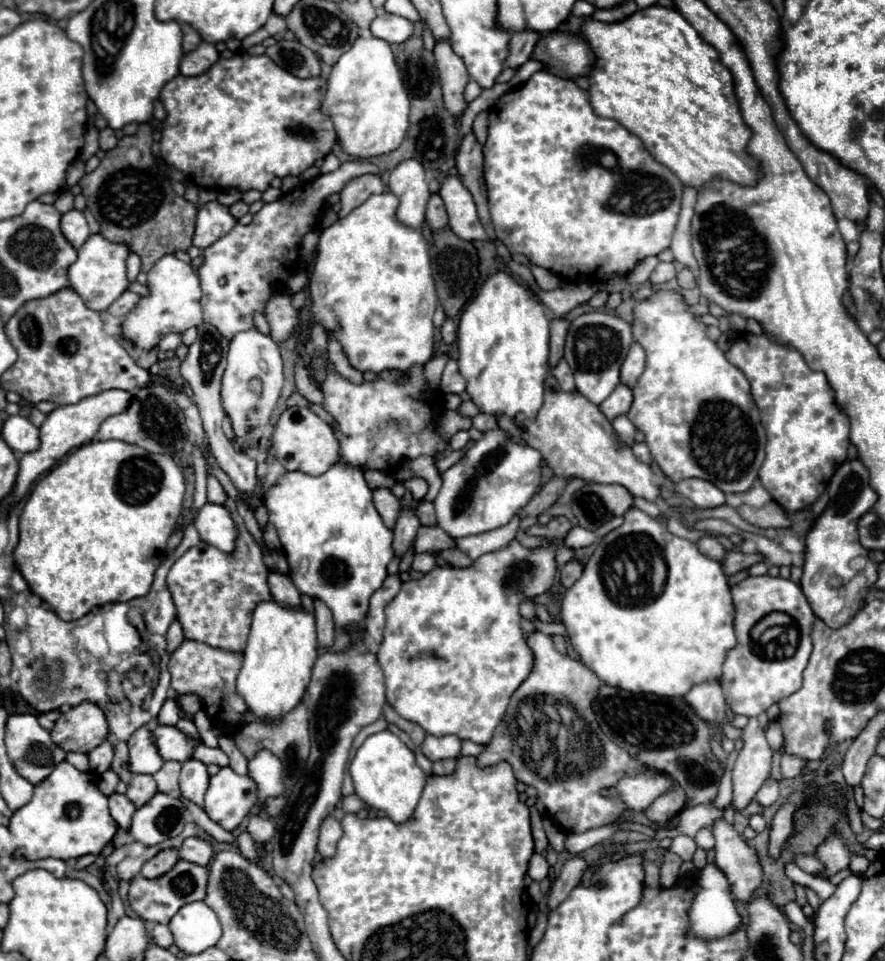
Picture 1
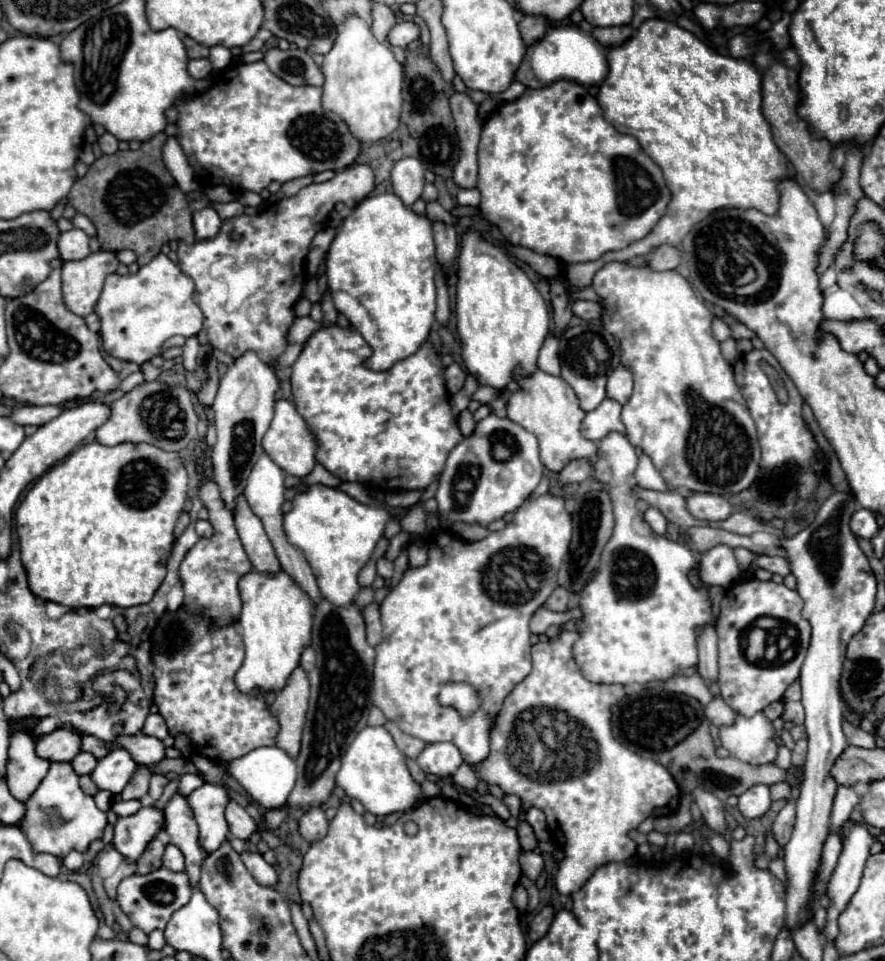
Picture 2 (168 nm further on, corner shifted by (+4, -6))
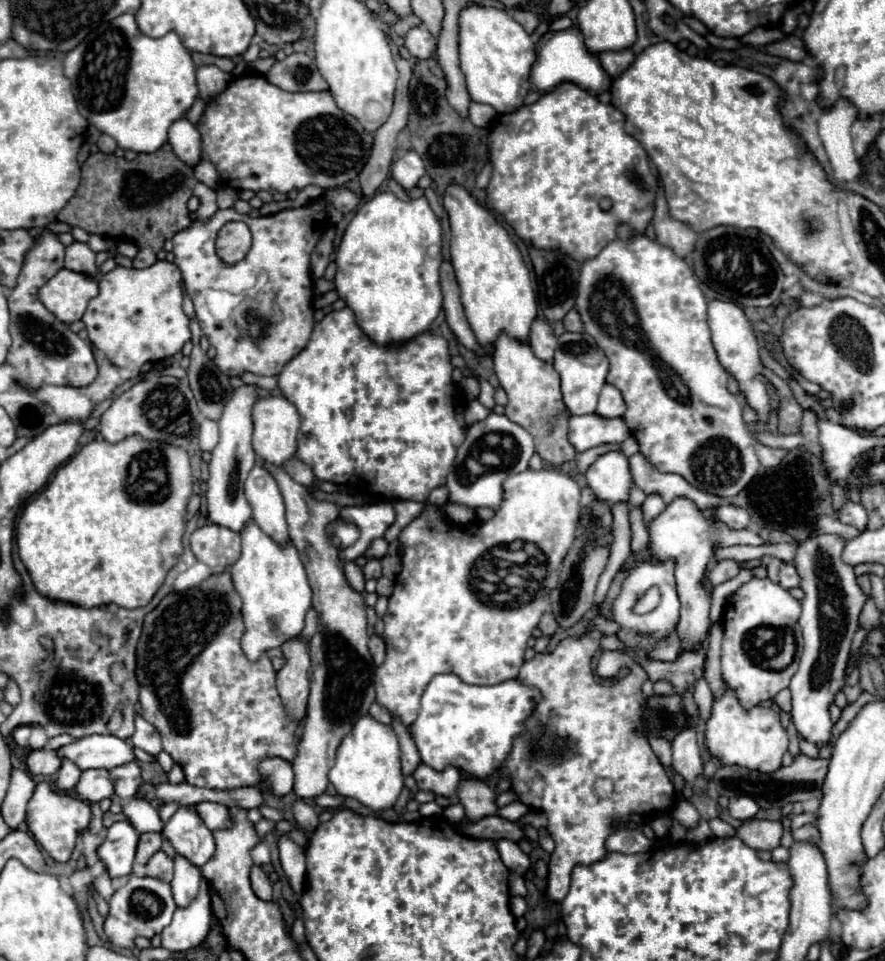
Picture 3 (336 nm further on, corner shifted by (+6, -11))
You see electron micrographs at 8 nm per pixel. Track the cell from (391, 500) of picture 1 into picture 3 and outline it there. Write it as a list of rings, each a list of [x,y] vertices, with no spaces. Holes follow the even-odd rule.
[[[354,562],[344,564],[344,574],[346,574],[348,584],[350,584],[356,592],[364,592],[364,582],[366,582],[366,578],[364,578],[364,572],[362,572],[362,568],[360,568],[358,564],[354,564]]]

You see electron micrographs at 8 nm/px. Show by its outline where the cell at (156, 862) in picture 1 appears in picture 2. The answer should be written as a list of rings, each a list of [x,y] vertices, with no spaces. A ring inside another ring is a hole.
[[[152,839],[146,847],[146,851],[140,855],[140,859],[136,861],[138,873],[146,875],[150,871],[156,871],[162,867],[162,855],[164,855],[164,843],[160,839]]]

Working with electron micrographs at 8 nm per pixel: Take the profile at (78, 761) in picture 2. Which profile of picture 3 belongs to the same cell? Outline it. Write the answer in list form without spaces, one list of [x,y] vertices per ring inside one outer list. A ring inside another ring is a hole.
[[[64,760],[62,762],[62,768],[58,770],[58,776],[56,776],[56,786],[60,790],[64,790],[64,792],[70,792],[78,784],[80,774],[82,774],[82,770],[78,766],[74,766],[74,762]]]

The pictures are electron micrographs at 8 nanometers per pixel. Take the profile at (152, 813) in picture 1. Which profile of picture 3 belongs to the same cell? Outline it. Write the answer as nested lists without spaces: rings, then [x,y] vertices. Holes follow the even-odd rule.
[[[114,822],[108,828],[104,844],[98,848],[100,860],[106,864],[112,878],[128,876],[134,864],[134,852],[138,846],[140,834],[130,822]]]

